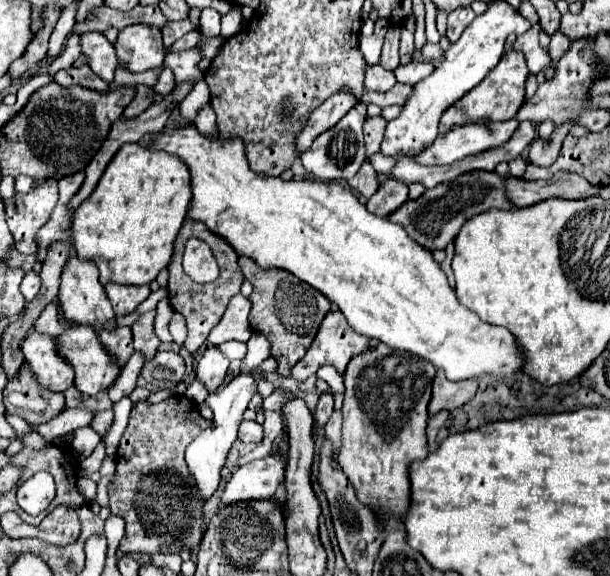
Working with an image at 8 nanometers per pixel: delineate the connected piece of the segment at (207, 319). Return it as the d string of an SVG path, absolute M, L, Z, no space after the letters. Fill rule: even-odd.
M184 222L180 234L178 234L178 240L174 244L174 256L172 256L172 262L170 262L170 280L168 280L168 290L170 290L170 304L176 312L182 312L184 318L186 318L186 324L188 324L188 338L184 342L184 346L188 348L188 352L196 352L208 338L210 330L218 324L218 320L222 318L230 298L234 294L240 292L240 284L242 284L244 276L238 268L238 254L236 250L224 240L220 238L218 234L214 234L212 230L208 230L202 222ZM190 238L200 238L204 242L210 244L218 264L220 264L220 276L216 278L216 282L212 284L196 284L192 282L184 270L182 270L182 254L184 254L184 244L190 240Z

